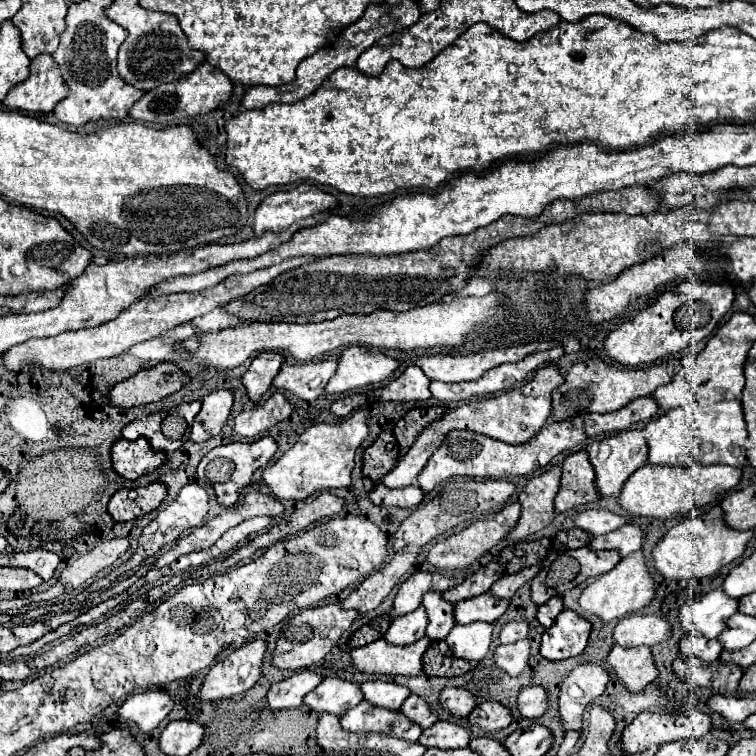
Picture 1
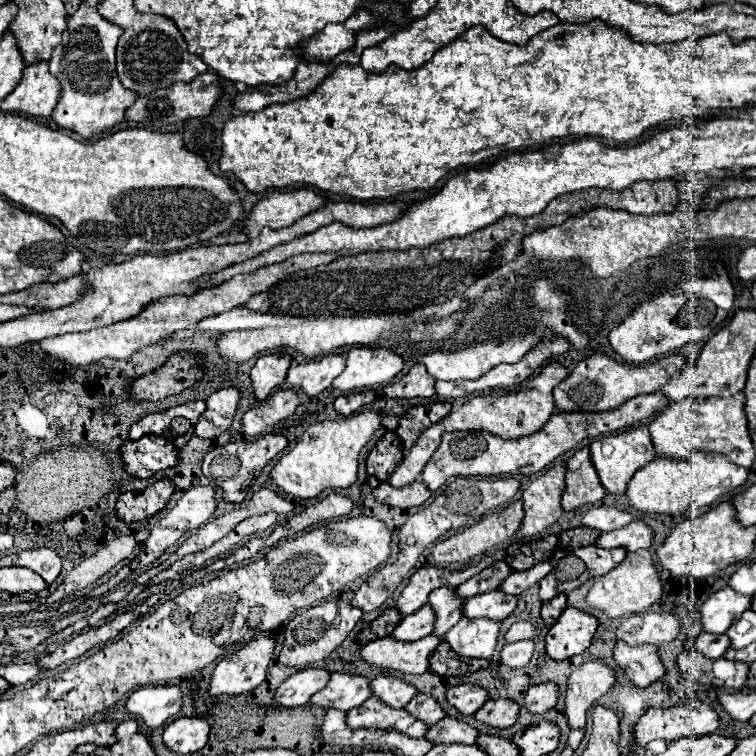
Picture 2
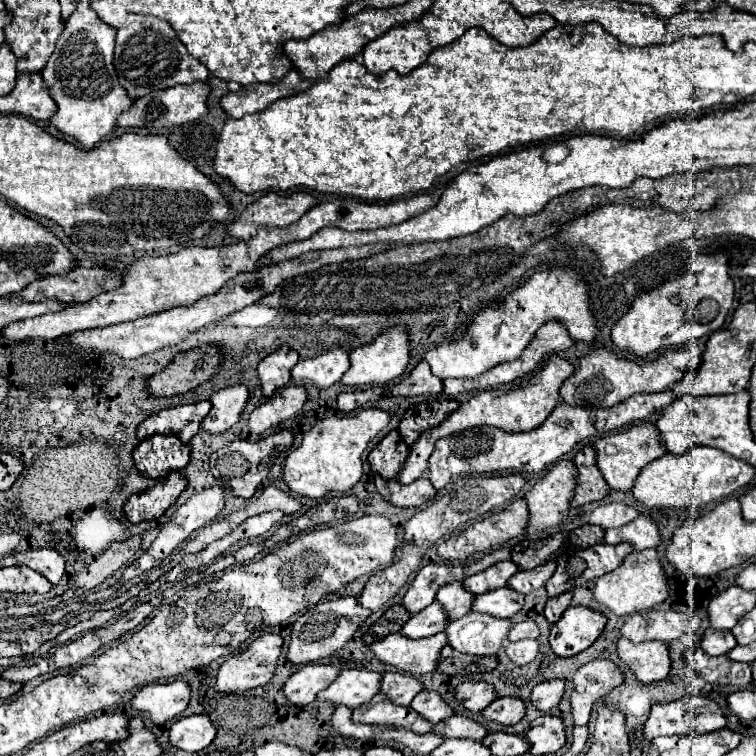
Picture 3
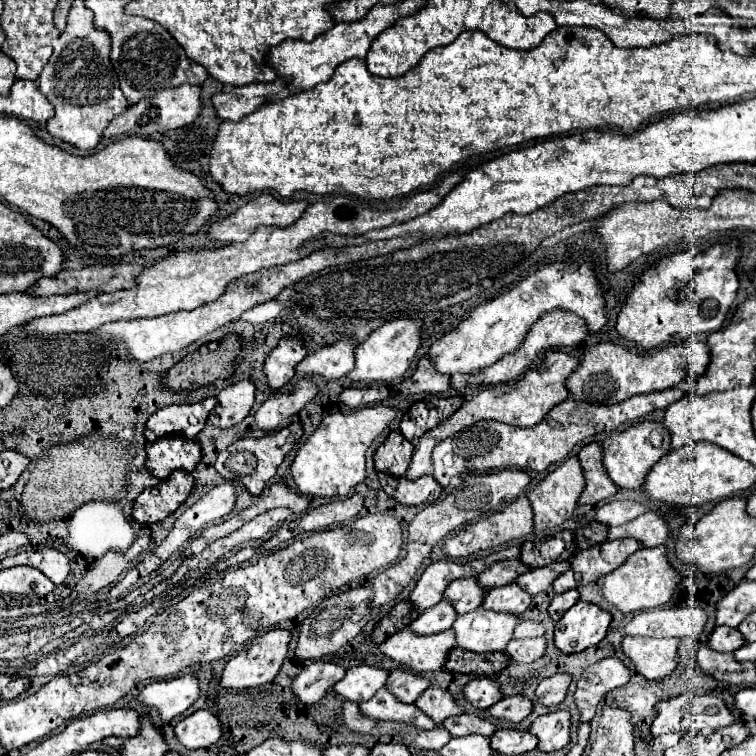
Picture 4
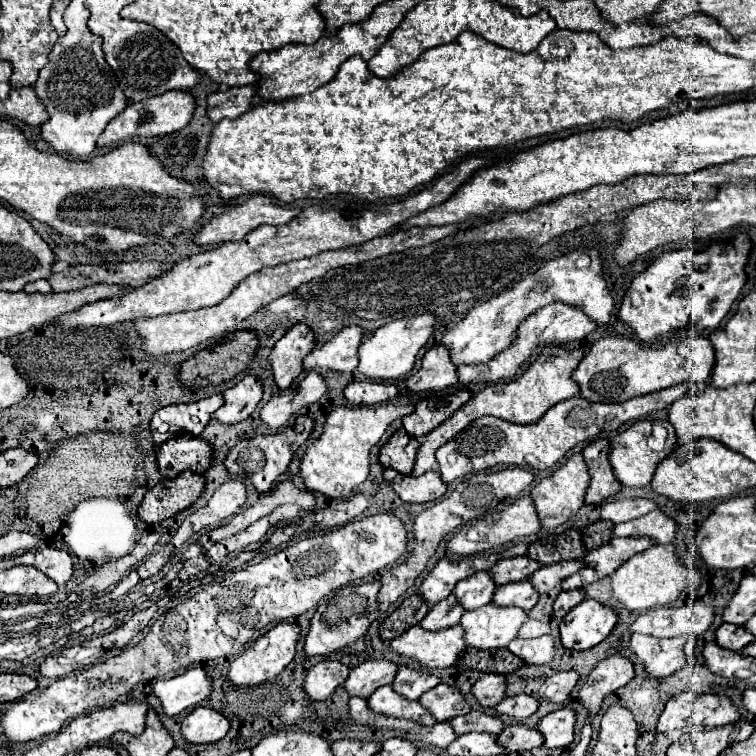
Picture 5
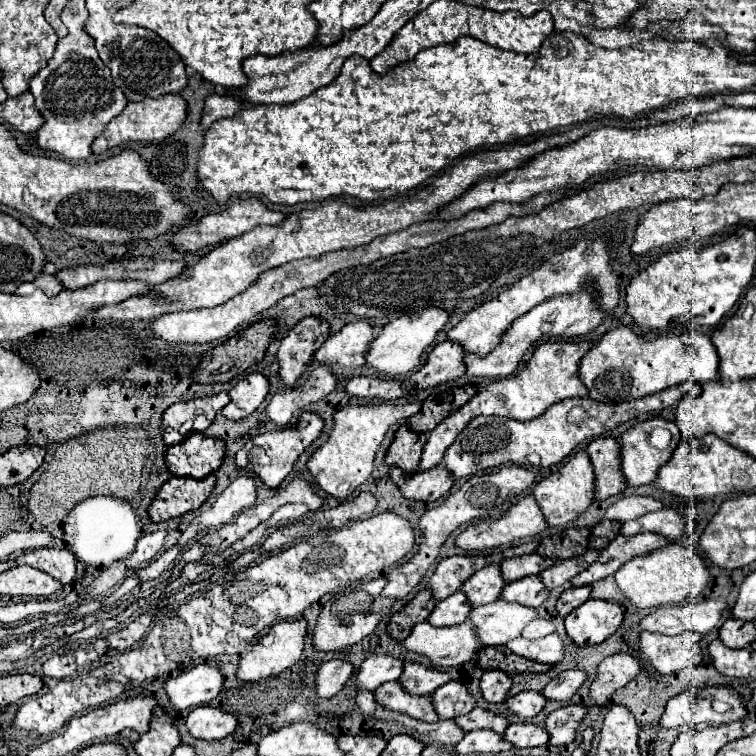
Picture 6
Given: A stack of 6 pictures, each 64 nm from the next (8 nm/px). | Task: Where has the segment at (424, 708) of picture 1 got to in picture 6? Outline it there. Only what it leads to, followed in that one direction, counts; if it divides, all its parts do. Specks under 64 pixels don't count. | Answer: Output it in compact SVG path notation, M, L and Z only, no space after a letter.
M448 682L440 686L432 694L432 700L440 718L456 718L476 708L476 700L470 696L466 684L462 682Z

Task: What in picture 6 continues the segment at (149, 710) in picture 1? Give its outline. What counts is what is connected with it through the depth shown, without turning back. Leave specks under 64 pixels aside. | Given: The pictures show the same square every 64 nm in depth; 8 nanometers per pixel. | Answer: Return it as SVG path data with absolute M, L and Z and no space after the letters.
M200 664L166 682L166 692L174 710L204 706L224 690L224 676L218 668Z

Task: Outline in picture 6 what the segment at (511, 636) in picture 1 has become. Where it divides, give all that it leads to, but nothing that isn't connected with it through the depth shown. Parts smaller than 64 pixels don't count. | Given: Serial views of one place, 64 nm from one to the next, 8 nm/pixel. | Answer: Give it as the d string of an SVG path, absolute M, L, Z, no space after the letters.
M536 618L536 620L532 620L532 622L524 628L522 636L524 636L524 638L544 638L544 636L552 634L554 630L556 630L556 628L554 628L554 624L552 624L550 620Z

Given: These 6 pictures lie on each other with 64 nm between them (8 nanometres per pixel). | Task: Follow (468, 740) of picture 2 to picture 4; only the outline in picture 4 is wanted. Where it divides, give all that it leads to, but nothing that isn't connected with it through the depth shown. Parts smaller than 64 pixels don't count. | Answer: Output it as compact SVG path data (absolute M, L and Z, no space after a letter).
M460 714L452 716L442 722L442 726L452 734L452 736L466 736L466 734L482 734L482 736L492 736L492 732L498 730L496 724L492 724L486 718L474 716L474 714Z

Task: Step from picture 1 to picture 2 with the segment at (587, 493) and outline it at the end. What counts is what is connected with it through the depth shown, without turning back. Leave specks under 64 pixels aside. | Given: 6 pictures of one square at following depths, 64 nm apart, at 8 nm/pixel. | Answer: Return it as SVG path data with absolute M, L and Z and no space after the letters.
M590 448L578 450L566 464L566 492L562 498L564 510L574 510L582 504L594 504L606 496L606 490L600 484L598 474L594 472Z

